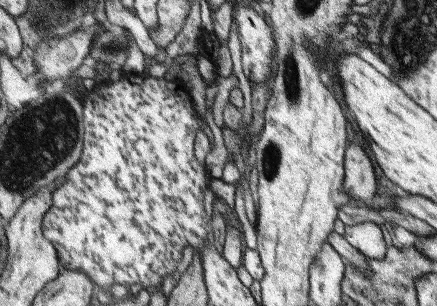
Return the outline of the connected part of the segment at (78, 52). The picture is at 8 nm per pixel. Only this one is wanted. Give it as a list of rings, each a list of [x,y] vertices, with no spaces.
[[[96,24],[85,31],[73,31],[64,39],[50,41],[48,45],[42,43],[33,56],[38,67],[37,75],[46,75],[52,81],[72,80],[72,73],[91,55],[94,40],[105,32],[106,27]]]

